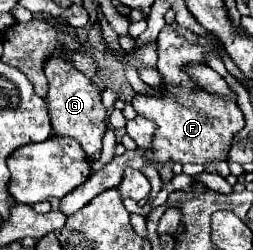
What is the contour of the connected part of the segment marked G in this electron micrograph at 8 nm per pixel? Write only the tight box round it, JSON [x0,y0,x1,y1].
[44,54,108,158]

